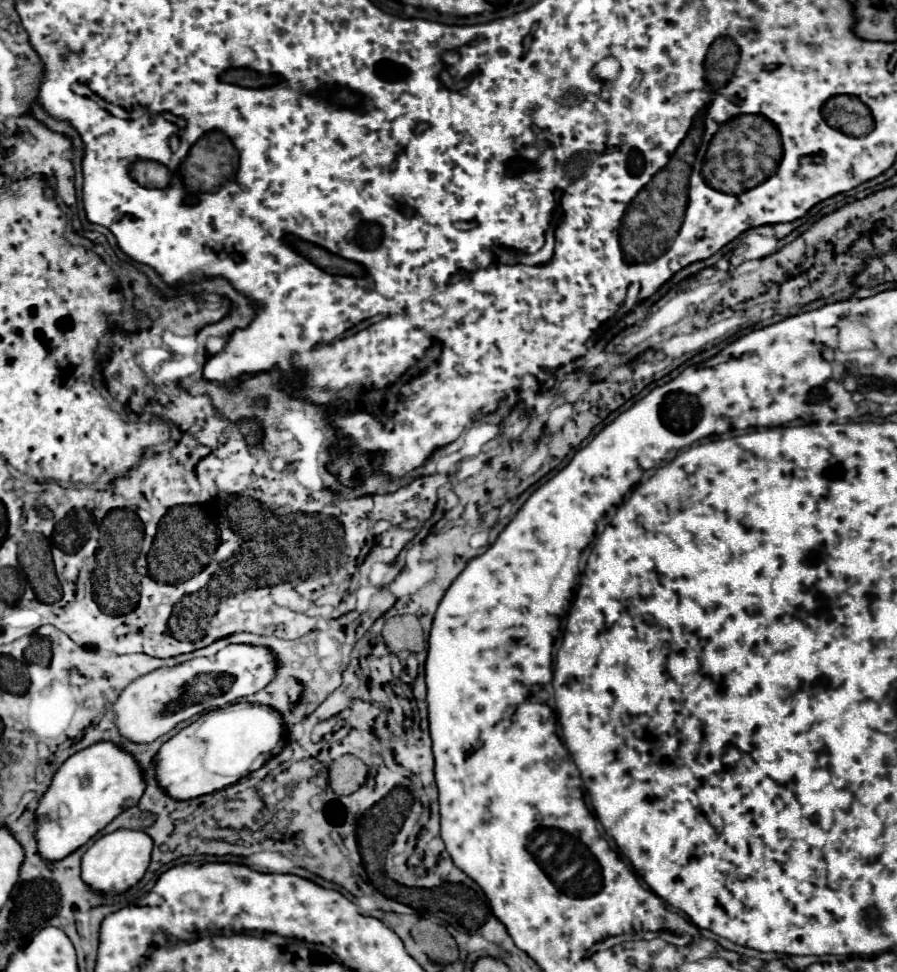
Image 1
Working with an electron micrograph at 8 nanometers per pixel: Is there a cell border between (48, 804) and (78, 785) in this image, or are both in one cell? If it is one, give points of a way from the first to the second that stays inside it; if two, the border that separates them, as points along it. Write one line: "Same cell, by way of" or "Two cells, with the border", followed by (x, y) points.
Same cell, by way of (63, 794)

